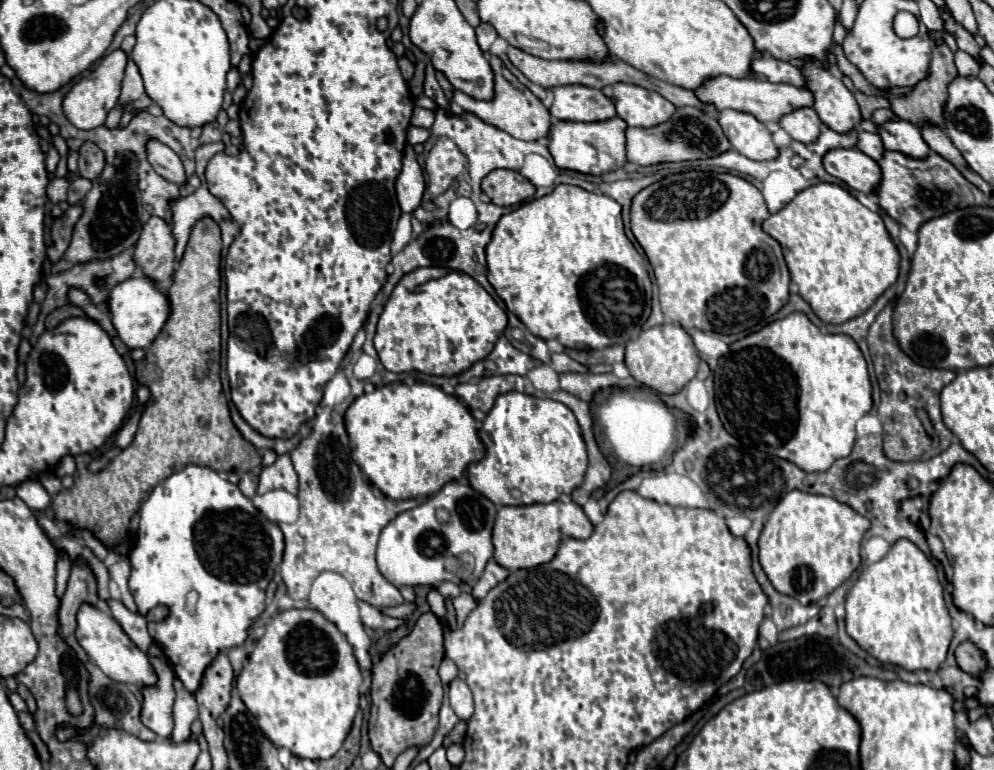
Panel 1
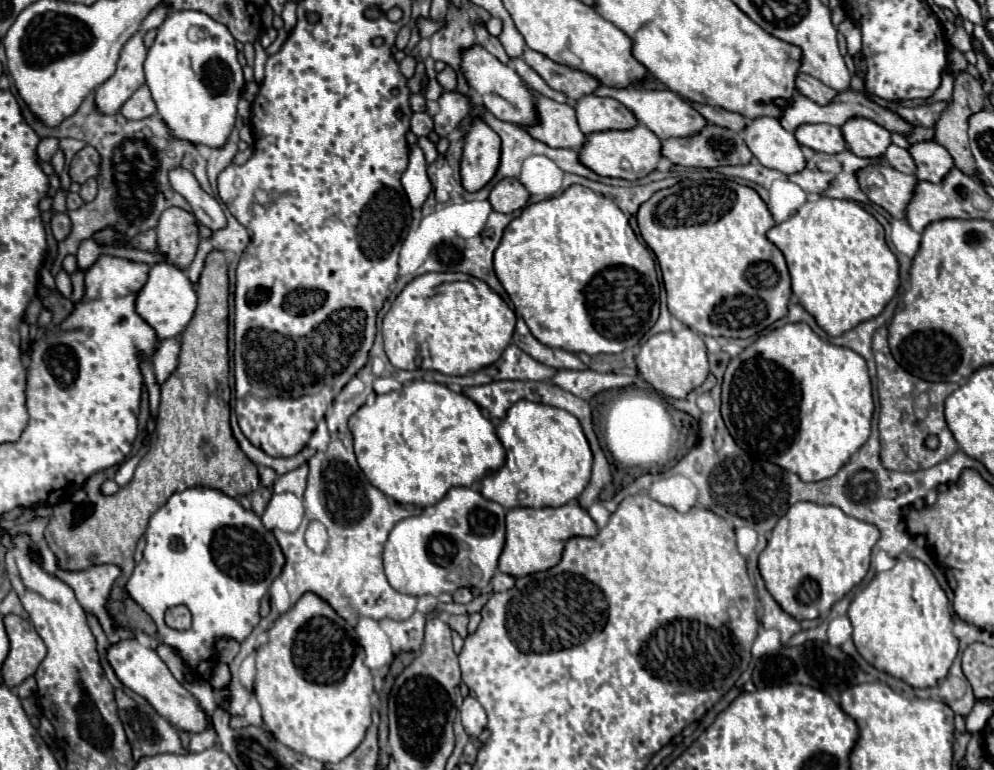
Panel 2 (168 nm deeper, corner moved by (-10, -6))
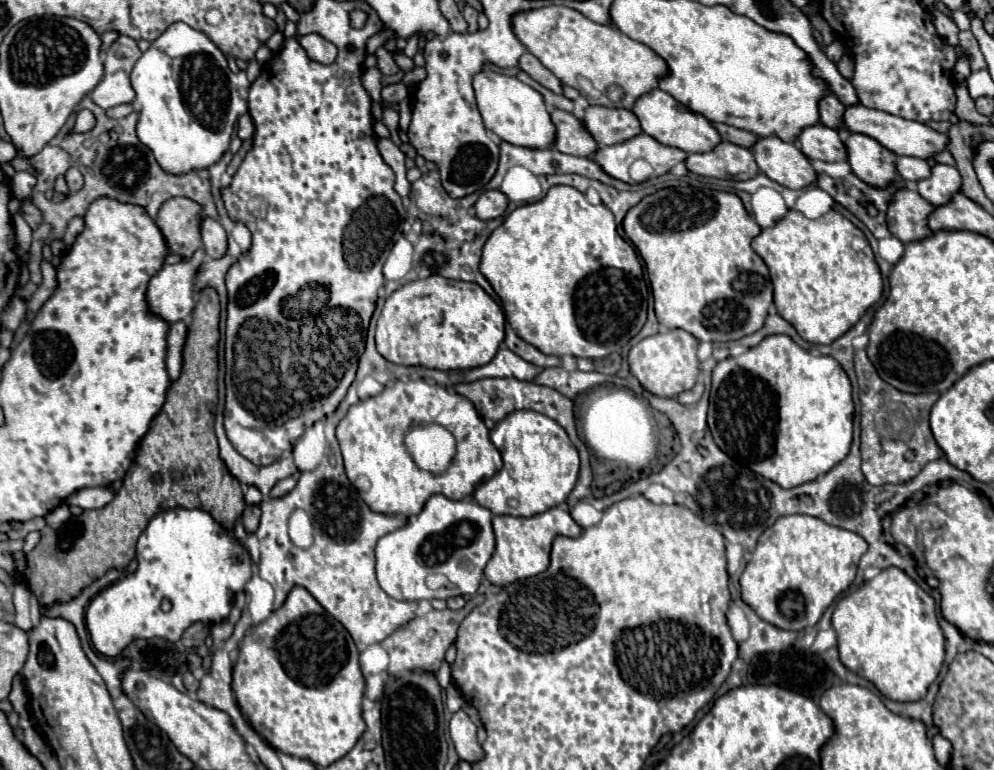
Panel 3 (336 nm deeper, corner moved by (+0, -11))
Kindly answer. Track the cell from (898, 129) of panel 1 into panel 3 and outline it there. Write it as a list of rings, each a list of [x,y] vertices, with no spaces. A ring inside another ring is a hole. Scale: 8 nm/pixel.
[[[936,163],[932,165],[932,175],[926,179],[920,179],[916,183],[916,189],[932,205],[944,205],[952,199],[954,193],[960,191],[960,185],[962,185],[962,179],[956,167]]]

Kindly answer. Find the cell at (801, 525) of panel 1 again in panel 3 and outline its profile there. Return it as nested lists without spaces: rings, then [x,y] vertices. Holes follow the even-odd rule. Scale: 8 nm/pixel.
[[[784,515],[760,535],[740,575],[742,599],[760,619],[780,629],[802,631],[812,627],[826,607],[854,581],[858,561],[866,549],[868,543],[848,529],[828,525],[812,515]]]

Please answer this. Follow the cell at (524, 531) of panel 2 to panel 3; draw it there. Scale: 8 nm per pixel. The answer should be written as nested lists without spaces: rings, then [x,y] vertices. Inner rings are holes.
[[[552,507],[546,513],[534,515],[534,517],[510,517],[510,515],[494,515],[492,517],[494,533],[496,533],[496,551],[492,559],[488,561],[484,575],[490,583],[504,587],[514,581],[534,577],[548,569],[550,563],[550,549],[552,541],[558,535],[566,537],[578,537],[582,533],[582,527],[572,519],[572,515],[560,507]]]

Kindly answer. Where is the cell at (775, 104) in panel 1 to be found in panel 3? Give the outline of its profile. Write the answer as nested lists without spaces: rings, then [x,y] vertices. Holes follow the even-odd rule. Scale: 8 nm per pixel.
[[[860,103],[856,107],[846,107],[842,123],[850,133],[864,133],[864,135],[876,139],[878,143],[882,143],[886,149],[890,149],[896,155],[912,155],[912,157],[928,159],[934,153],[946,149],[946,143],[948,143],[948,137],[944,133],[938,133],[924,123],[902,119],[902,117],[896,117],[896,115],[890,115],[890,113],[884,113],[878,109],[868,109]]]

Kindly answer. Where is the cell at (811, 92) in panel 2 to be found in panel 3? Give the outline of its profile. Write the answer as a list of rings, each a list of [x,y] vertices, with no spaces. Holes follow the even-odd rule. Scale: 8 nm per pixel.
[[[826,93],[826,95],[820,99],[818,109],[820,109],[820,121],[822,121],[826,127],[844,129],[844,127],[842,127],[844,105],[842,105],[832,93]]]

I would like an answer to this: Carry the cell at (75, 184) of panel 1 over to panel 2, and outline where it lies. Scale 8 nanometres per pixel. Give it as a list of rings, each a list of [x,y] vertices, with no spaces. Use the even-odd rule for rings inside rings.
[[[90,178],[90,180],[86,180],[86,182],[80,186],[80,196],[82,196],[82,200],[84,200],[84,202],[92,202],[96,192],[98,192],[96,178]]]

